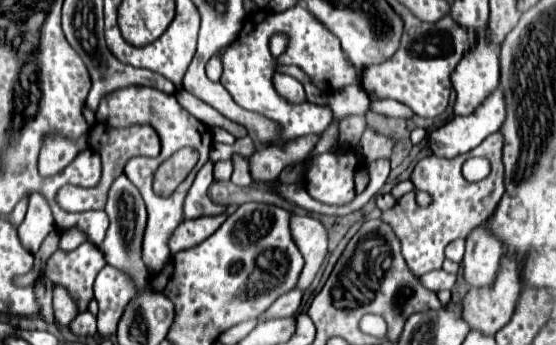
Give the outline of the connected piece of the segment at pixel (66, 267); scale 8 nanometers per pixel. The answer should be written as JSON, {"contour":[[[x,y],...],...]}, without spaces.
{"contour":[[[85,242],[73,252],[53,252],[47,260],[45,274],[51,282],[63,284],[77,300],[79,312],[85,312],[89,300],[93,298],[93,280],[105,264],[101,250]]]}

